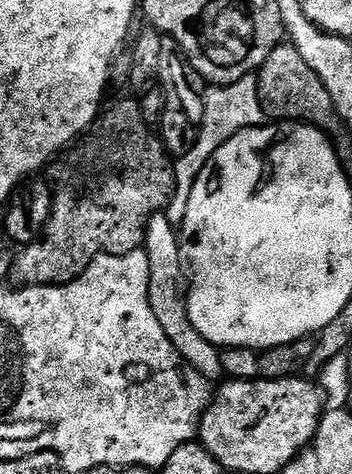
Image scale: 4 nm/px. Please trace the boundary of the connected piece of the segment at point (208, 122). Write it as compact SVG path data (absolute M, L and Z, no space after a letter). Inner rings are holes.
M255 74L244 75L233 83L209 86L204 92L204 116L198 137L192 148L185 155L179 156L174 163L176 169L175 206L182 209L188 204L198 173L202 173L208 160L223 143L228 139L233 139L239 131L247 131L250 127L262 127L265 123L266 116L258 97Z

